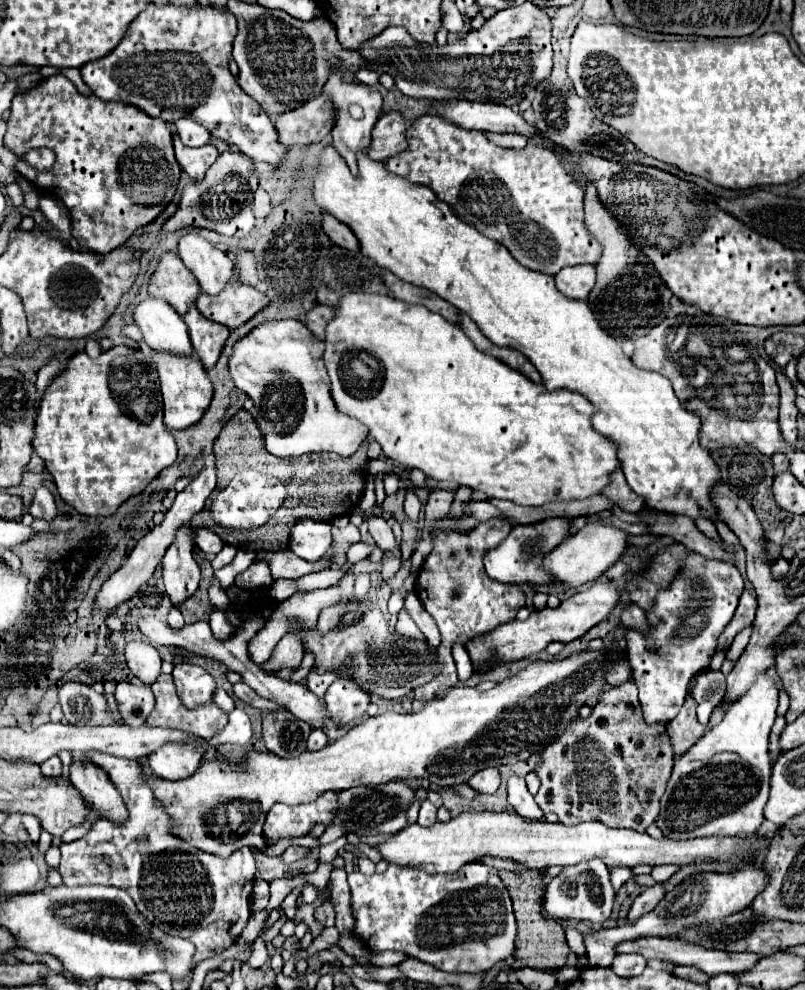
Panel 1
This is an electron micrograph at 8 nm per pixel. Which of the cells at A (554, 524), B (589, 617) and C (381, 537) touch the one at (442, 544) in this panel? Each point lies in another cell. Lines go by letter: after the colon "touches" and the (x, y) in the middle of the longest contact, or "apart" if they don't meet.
A: touches (485, 568)
B: touches (489, 632)
C: apart

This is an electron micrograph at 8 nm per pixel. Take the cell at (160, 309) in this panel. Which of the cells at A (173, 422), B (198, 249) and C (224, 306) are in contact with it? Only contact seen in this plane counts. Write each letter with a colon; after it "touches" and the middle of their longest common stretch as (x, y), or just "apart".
A: touches (172, 352)
B: apart
C: apart

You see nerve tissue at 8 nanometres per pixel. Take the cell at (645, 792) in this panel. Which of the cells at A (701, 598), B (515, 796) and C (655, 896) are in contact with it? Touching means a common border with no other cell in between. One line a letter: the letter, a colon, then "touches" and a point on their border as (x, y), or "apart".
A: touches (641, 706)
B: touches (538, 805)
C: apart

